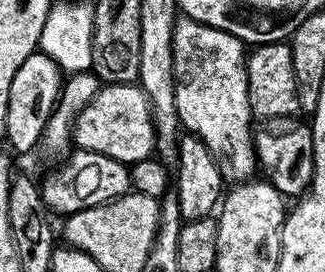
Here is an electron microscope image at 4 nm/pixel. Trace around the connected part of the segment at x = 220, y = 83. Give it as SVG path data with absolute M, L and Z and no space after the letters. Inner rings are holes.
M180 16L176 19L172 36L172 56L176 81L174 100L181 127L198 140L202 140L206 148L210 148L210 156L214 156L218 172L224 177L225 183L239 184L249 181L257 173L258 167L254 145L254 119L248 95L245 43L238 41L230 32L222 32L193 18Z

